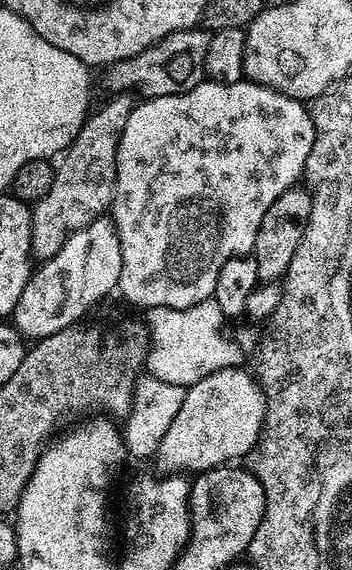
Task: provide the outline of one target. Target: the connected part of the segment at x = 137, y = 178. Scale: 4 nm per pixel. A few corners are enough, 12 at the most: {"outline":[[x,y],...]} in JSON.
{"outline":[[205,79],[133,104],[118,293],[209,300],[301,180],[305,102]]}

